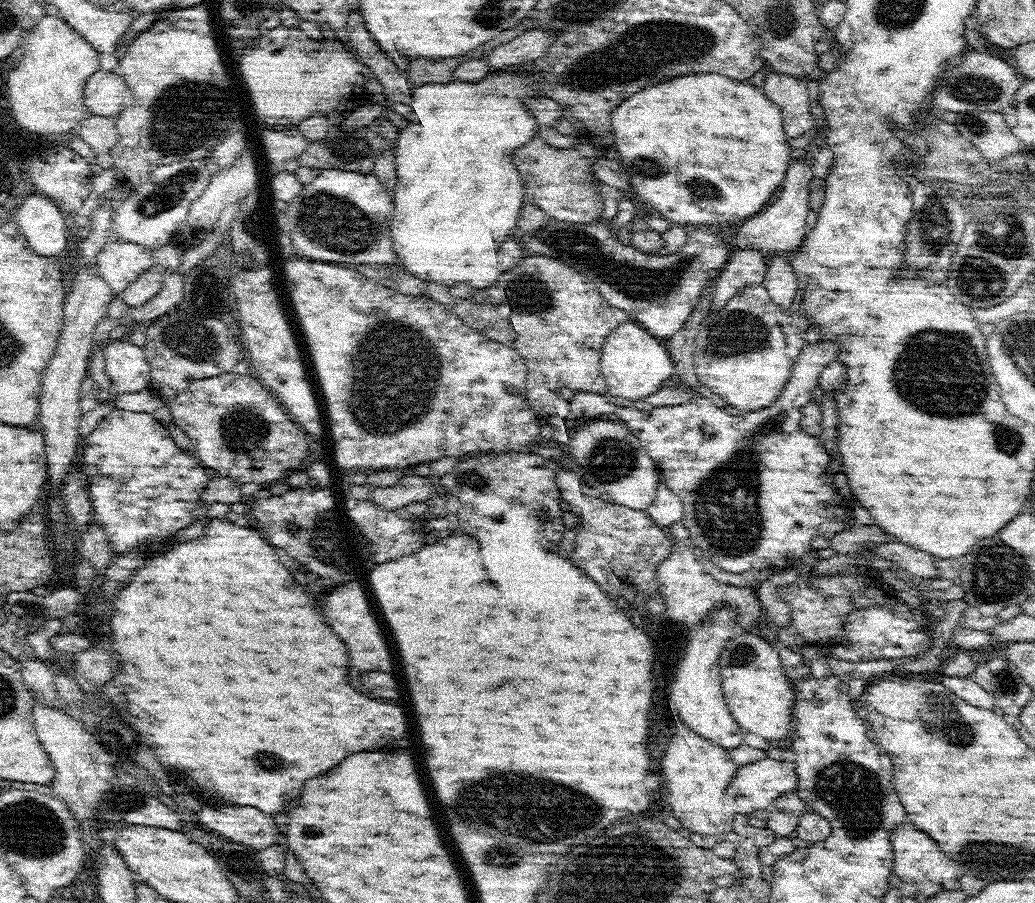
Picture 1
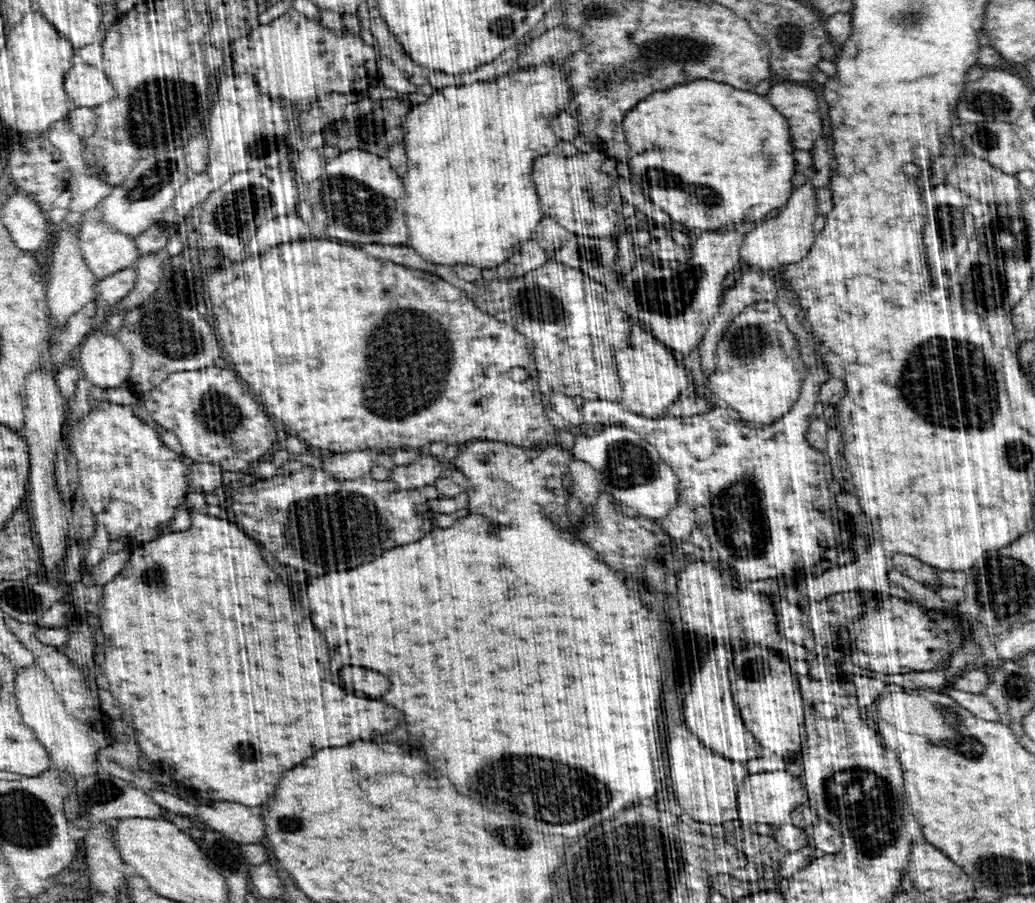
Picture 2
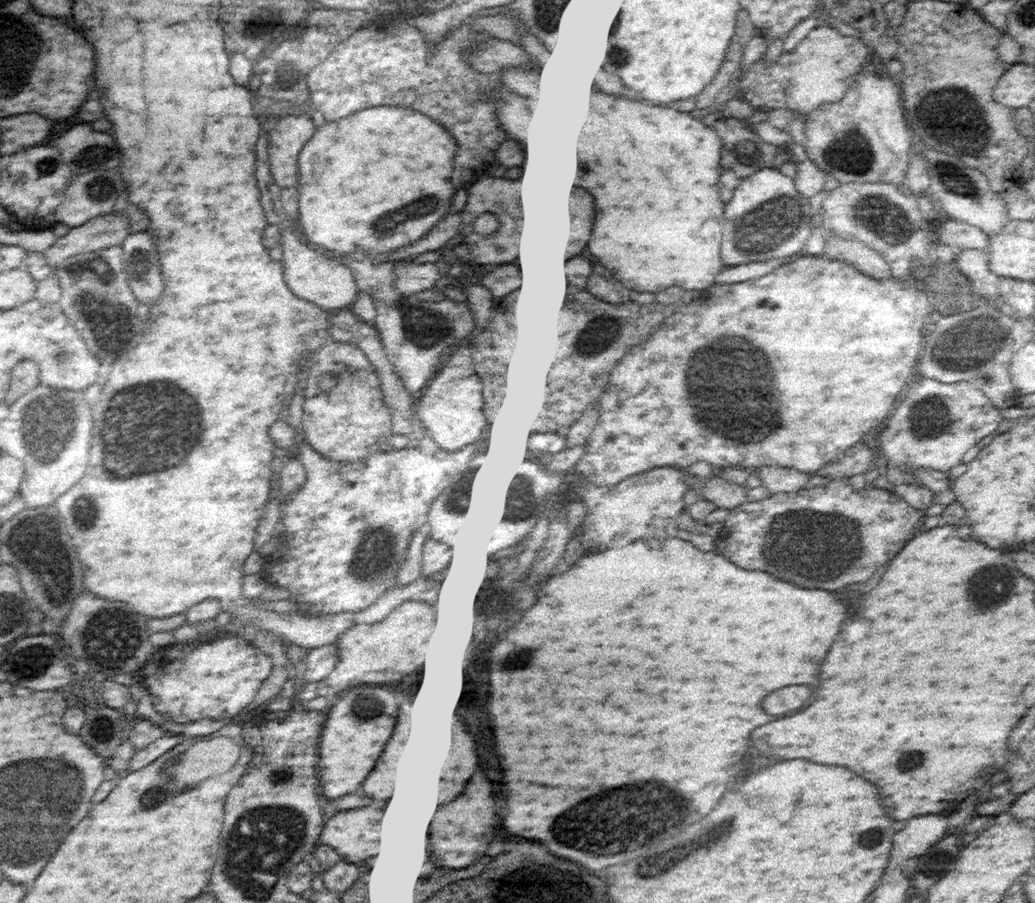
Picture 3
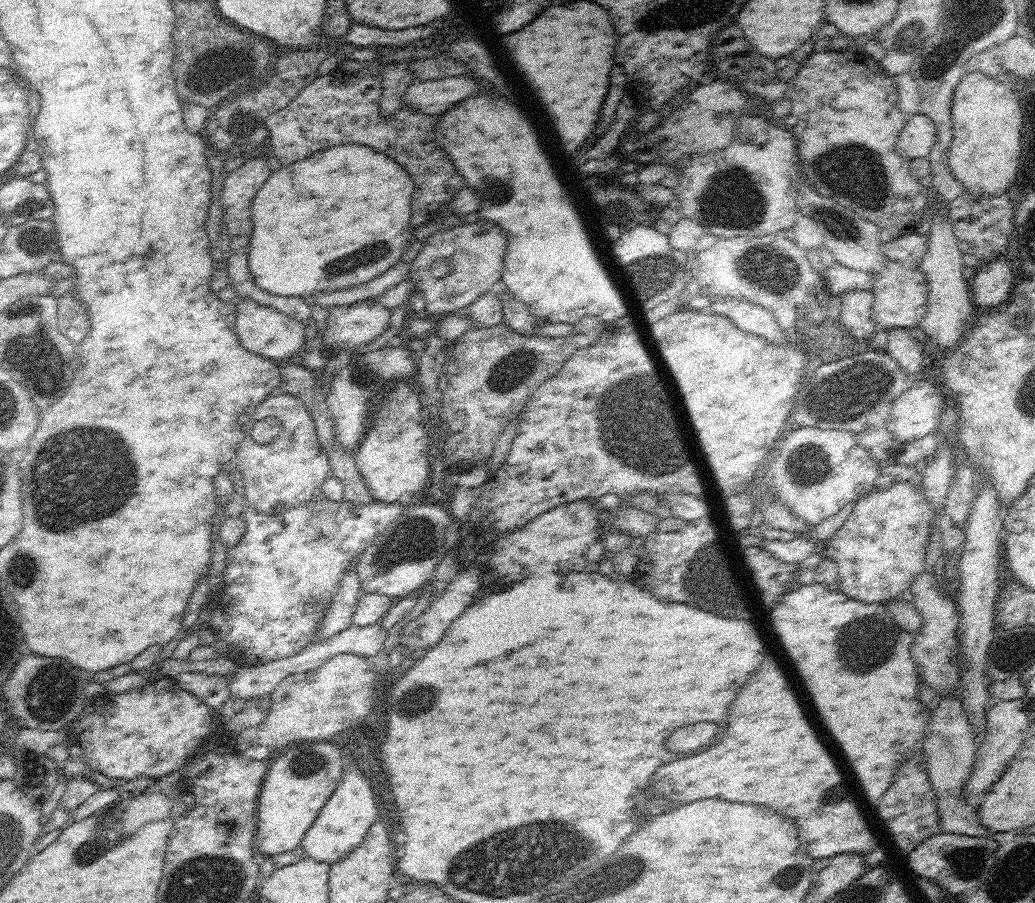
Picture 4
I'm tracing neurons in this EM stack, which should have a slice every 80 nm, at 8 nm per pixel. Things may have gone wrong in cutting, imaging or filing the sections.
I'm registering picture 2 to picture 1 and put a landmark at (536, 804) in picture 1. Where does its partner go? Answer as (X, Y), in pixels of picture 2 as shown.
(548, 787)

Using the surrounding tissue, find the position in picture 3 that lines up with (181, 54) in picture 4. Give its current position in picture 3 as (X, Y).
(229, 8)

